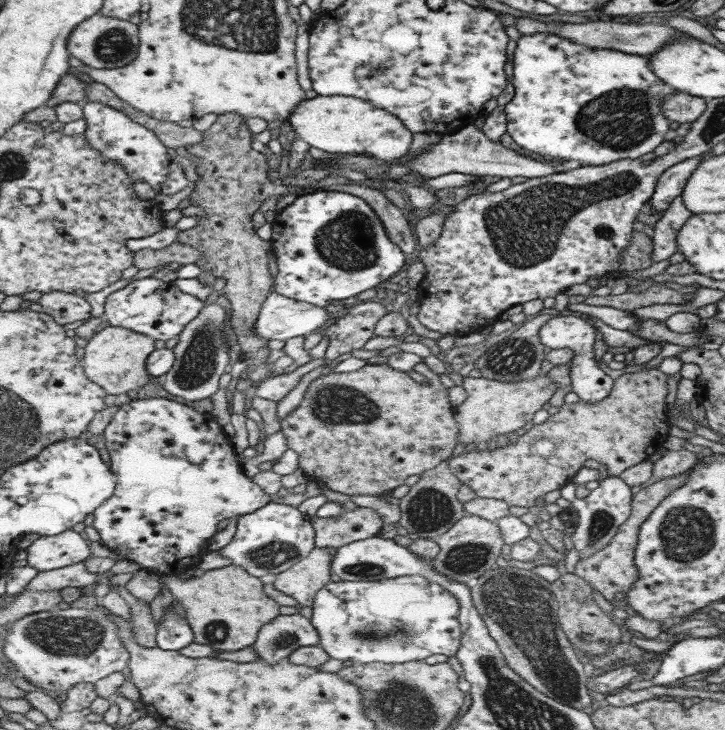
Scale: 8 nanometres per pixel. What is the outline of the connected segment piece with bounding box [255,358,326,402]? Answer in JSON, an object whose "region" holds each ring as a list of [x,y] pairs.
{"region":[[[326,358],[313,359],[308,364],[304,364],[295,369],[294,372],[282,373],[275,377],[270,377],[257,384],[255,396],[267,398],[267,400],[281,401],[288,392],[292,392],[304,374],[308,374],[314,368],[325,364]]]}

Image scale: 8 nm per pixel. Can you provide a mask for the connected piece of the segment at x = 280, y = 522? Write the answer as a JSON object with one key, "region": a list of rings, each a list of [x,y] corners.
{"region":[[[269,502],[254,512],[238,516],[236,520],[236,533],[231,542],[216,551],[232,559],[232,565],[244,568],[250,575],[260,577],[284,572],[306,558],[315,547],[312,522],[297,507]]]}

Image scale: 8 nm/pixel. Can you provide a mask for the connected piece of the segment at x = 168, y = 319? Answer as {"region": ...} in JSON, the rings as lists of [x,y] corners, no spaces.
{"region":[[[153,277],[133,280],[124,288],[111,293],[105,301],[104,317],[110,326],[121,326],[156,340],[170,340],[178,336],[184,327],[196,318],[204,302],[192,294],[186,294],[172,282]]]}

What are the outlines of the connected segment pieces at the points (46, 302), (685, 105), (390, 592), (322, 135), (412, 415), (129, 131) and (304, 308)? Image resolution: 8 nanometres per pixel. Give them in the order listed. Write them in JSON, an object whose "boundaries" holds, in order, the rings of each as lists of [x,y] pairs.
{"boundaries":[[[[62,291],[42,293],[38,303],[43,308],[42,312],[54,317],[54,320],[61,325],[86,321],[90,318],[90,303],[75,293]]],[[[684,92],[666,96],[662,102],[662,113],[665,118],[678,123],[694,123],[706,110],[707,99]]],[[[421,575],[384,578],[378,581],[330,581],[314,598],[312,625],[320,634],[320,646],[330,658],[355,664],[402,664],[424,661],[428,656],[455,656],[461,646],[459,604],[454,594]]],[[[317,95],[311,99],[305,98],[287,120],[294,128],[296,137],[306,141],[309,147],[330,154],[368,153],[390,163],[404,157],[413,141],[413,133],[394,113],[354,97]]],[[[420,362],[414,366],[413,370],[419,372],[428,380],[428,383],[421,384],[413,380],[407,372],[396,370],[392,368],[388,363],[385,364],[369,364],[367,363],[362,368],[346,373],[326,373],[320,375],[313,380],[304,394],[302,403],[288,414],[286,418],[282,418],[281,430],[287,440],[288,448],[298,453],[298,464],[303,472],[311,480],[316,480],[325,486],[328,493],[333,496],[337,493],[350,496],[382,496],[383,494],[393,491],[398,486],[402,486],[406,482],[408,476],[416,476],[416,474],[422,474],[426,470],[432,470],[436,468],[442,460],[448,460],[454,452],[454,448],[458,444],[458,423],[454,418],[455,409],[450,405],[448,398],[448,389],[440,381],[438,374],[434,373],[426,362]]],[[[83,101],[82,105],[83,118],[87,123],[87,128],[84,134],[86,134],[91,148],[98,150],[105,158],[120,164],[127,171],[127,174],[133,178],[133,183],[138,181],[138,179],[142,179],[143,181],[146,181],[146,183],[148,183],[158,195],[174,195],[182,189],[192,186],[192,184],[186,179],[183,168],[168,155],[167,147],[164,146],[163,142],[160,141],[151,130],[141,126],[140,123],[133,122],[124,111],[104,105],[104,103]]],[[[273,290],[263,302],[252,331],[264,339],[286,341],[306,337],[334,320],[326,308],[286,298]]]]}

